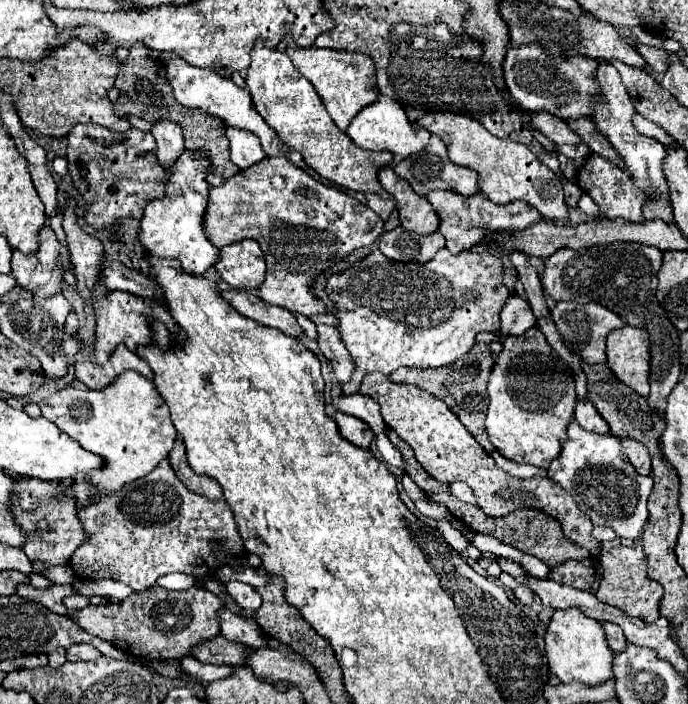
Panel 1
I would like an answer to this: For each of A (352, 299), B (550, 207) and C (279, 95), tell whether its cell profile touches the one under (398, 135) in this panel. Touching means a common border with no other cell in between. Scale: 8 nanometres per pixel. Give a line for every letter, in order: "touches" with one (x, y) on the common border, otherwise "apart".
A: apart
B: touches (426, 129)
C: touches (368, 149)

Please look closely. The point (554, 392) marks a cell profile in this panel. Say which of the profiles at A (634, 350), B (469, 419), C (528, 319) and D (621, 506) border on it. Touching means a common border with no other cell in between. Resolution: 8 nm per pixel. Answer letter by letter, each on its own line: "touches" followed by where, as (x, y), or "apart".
A: apart
B: touches (487, 407)
C: touches (520, 334)
D: touches (560, 445)

